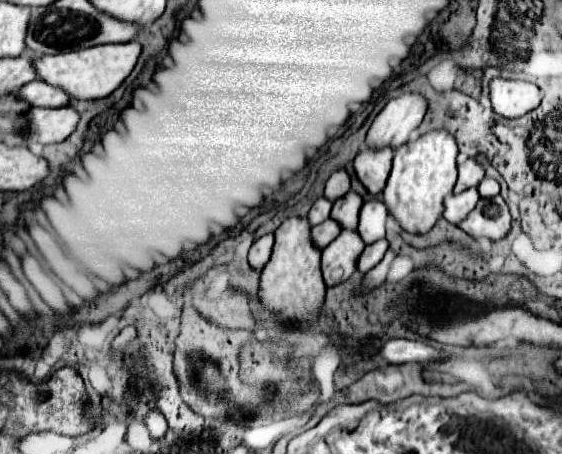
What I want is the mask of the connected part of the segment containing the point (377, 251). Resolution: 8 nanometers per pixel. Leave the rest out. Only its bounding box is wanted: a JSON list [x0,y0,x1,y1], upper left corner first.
[356,240,388,274]

